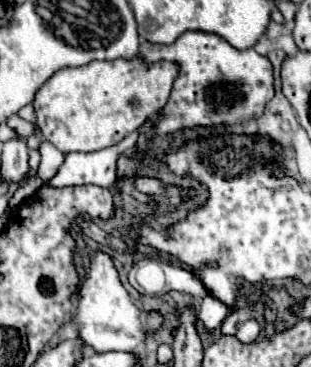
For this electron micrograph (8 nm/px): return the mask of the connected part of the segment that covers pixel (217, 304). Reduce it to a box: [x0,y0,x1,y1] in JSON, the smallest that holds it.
[199,295,229,331]

